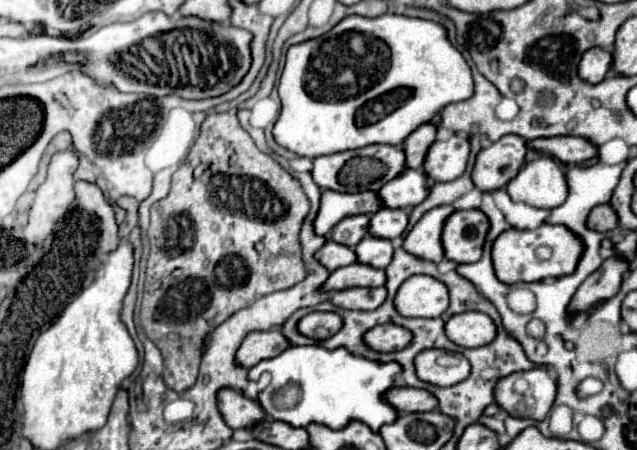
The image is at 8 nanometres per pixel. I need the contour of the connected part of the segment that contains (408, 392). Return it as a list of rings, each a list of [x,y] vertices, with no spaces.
[[[394,387],[390,393],[386,393],[386,399],[400,411],[434,411],[438,407],[438,399],[428,393],[426,389],[414,389],[414,387]]]

